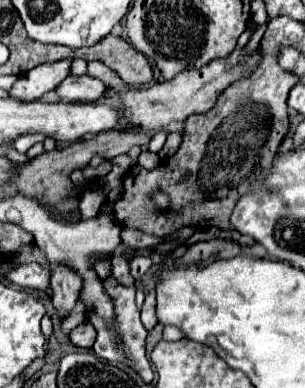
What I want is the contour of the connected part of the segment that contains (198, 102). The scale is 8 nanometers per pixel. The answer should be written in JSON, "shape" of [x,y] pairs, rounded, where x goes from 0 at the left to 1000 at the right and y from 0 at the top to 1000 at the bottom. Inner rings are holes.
{"shape":[[[780,124],[734,155],[708,149],[702,160],[662,170],[662,180],[603,180],[584,196],[570,196],[564,206],[544,206],[531,216],[505,216],[492,227],[426,227],[426,222],[413,222],[387,201],[387,191],[374,191],[374,180],[361,180],[334,160],[295,160],[289,191],[341,206],[393,247],[426,325],[452,325],[452,335],[479,335],[485,345],[505,345],[531,330],[551,330],[557,314],[603,314],[623,294],[682,289],[702,273],[715,242],[728,232],[741,232],[761,211],[807,196],[807,186],[826,180],[820,170],[833,170],[846,160],[846,134],[833,134],[813,155],[793,155],[800,139],[807,139],[800,124]]]}

